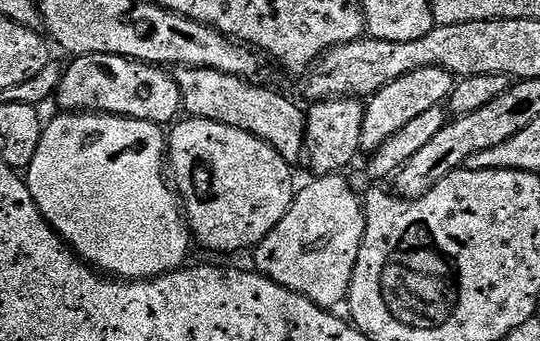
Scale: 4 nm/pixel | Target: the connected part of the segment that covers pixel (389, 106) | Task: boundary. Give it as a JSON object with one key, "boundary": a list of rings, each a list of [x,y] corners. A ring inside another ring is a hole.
{"boundary":[[[423,67],[409,75],[398,77],[398,81],[390,81],[377,95],[367,100],[364,120],[362,121],[361,152],[371,153],[378,150],[385,141],[394,137],[398,129],[410,125],[414,117],[426,113],[426,109],[441,106],[452,94],[454,76],[451,71],[441,67]]]}

